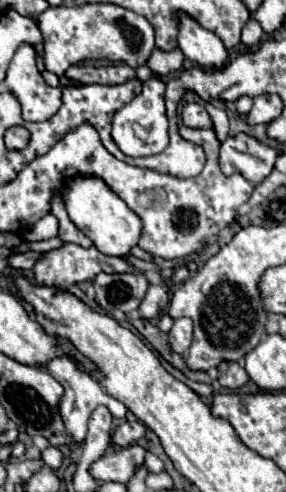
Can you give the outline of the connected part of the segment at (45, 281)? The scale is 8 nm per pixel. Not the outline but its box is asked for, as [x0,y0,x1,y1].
[33,243,135,289]

